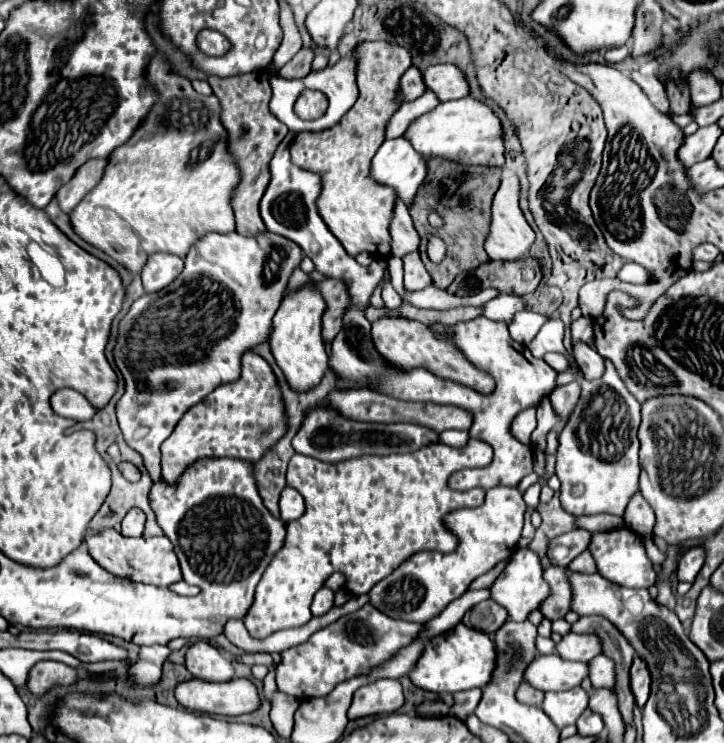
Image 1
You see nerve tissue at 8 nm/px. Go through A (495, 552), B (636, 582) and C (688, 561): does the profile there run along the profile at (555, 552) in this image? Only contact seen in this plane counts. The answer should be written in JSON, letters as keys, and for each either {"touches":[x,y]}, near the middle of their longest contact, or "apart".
{"A":"apart","B":{"touches":[589,541]},"C":"apart"}

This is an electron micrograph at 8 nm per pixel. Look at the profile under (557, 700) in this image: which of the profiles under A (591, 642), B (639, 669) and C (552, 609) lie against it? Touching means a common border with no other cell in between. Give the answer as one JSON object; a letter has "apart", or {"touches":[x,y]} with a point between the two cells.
{"A":"apart","B":"apart","C":"apart"}

